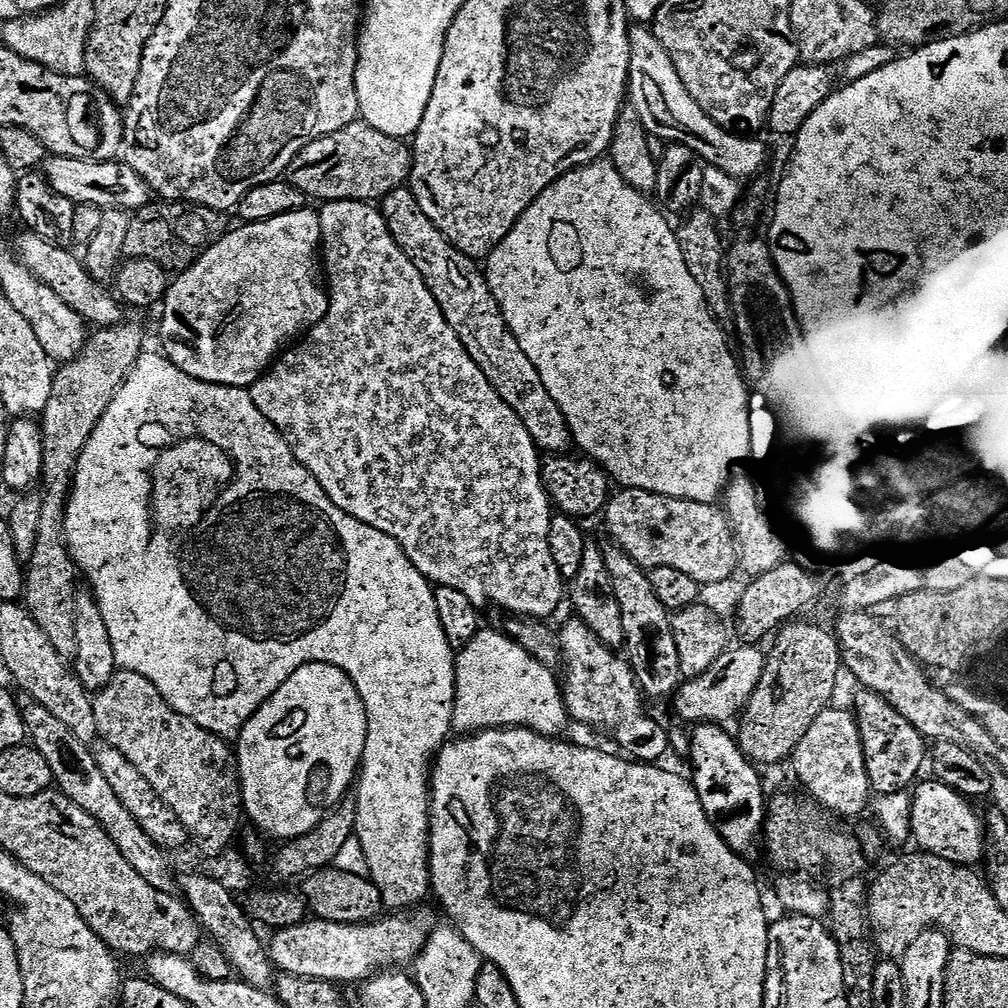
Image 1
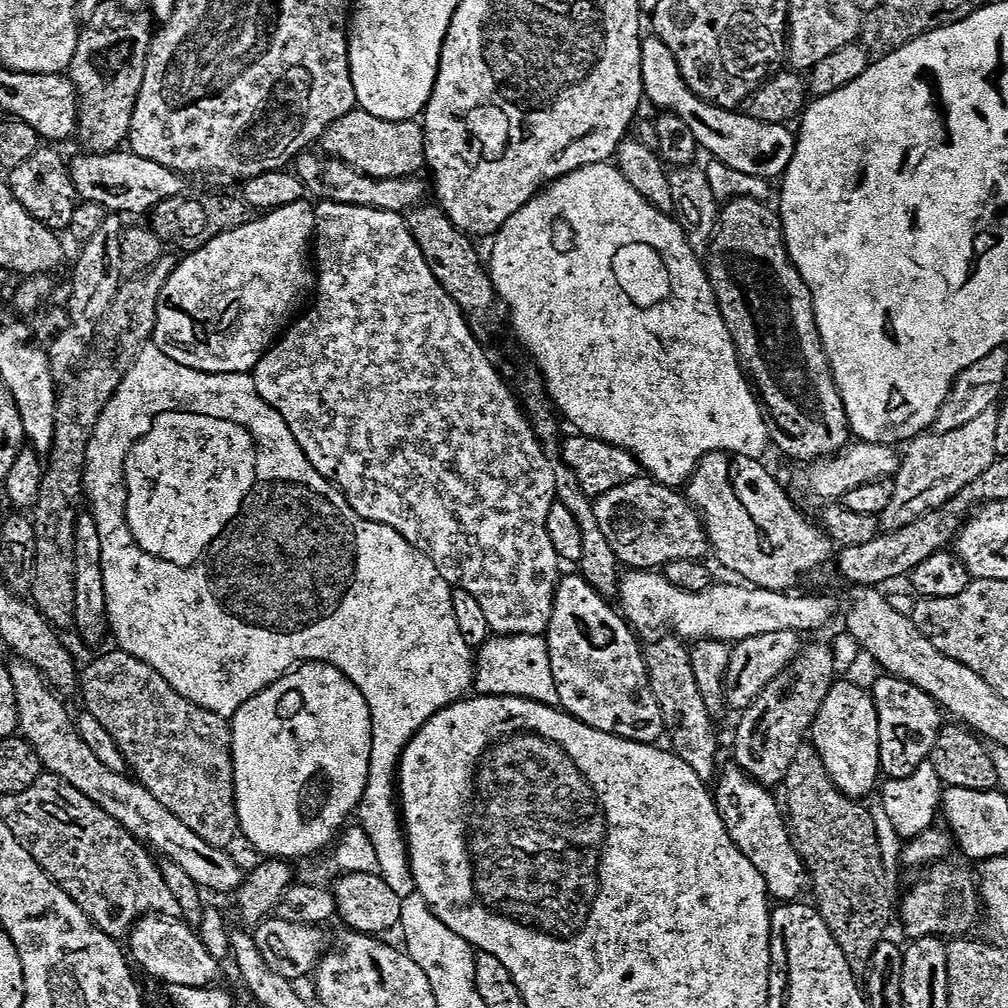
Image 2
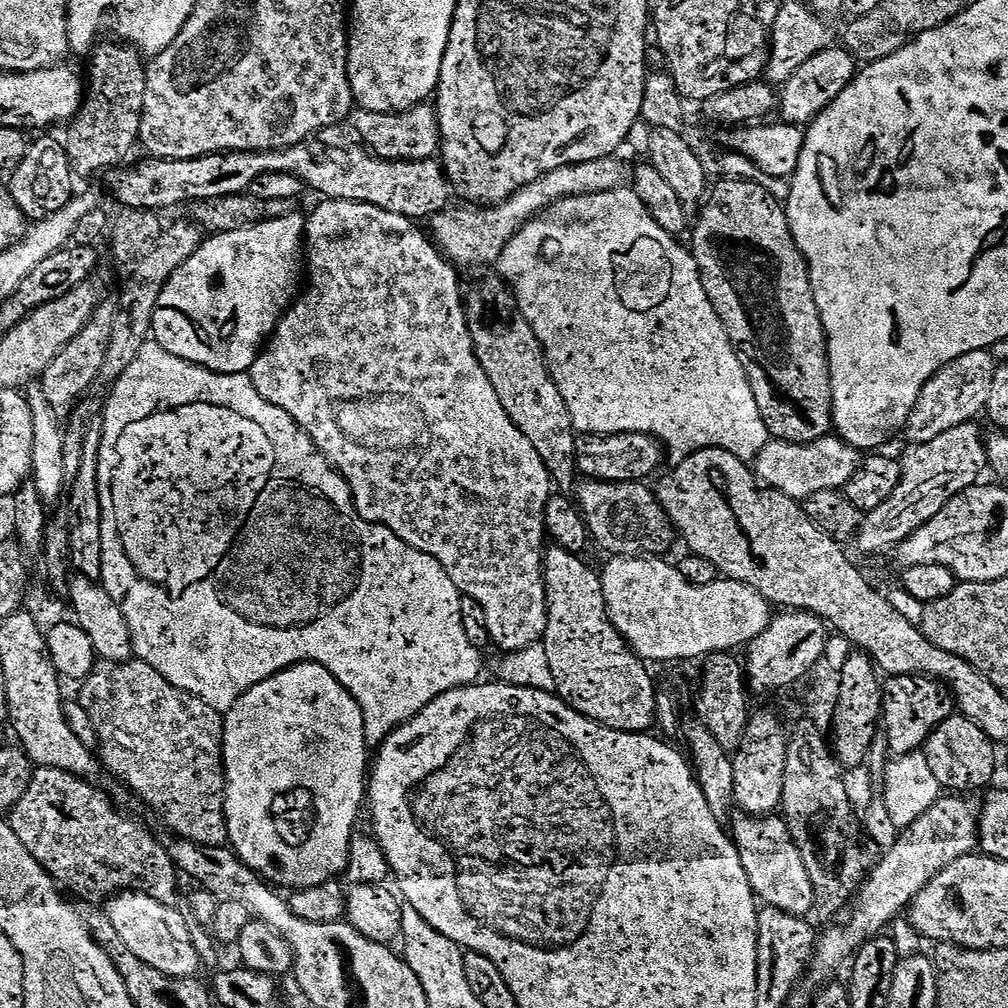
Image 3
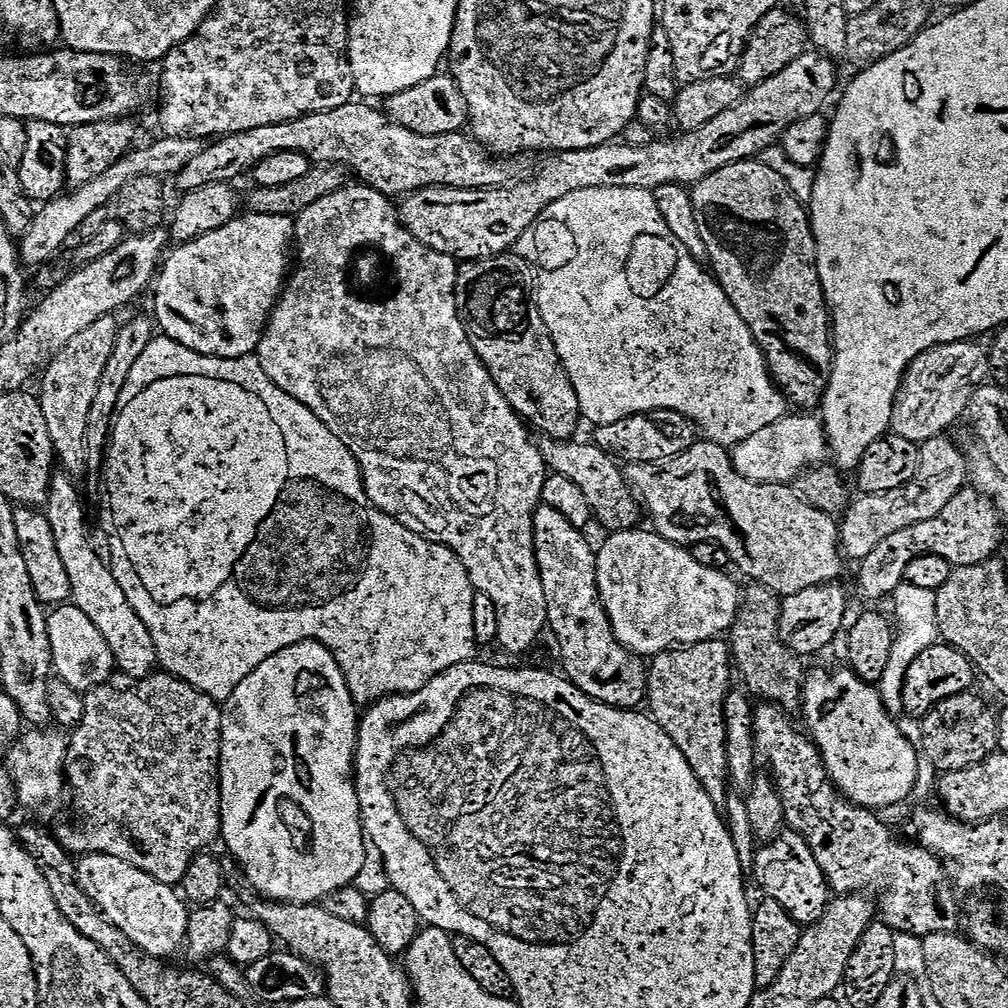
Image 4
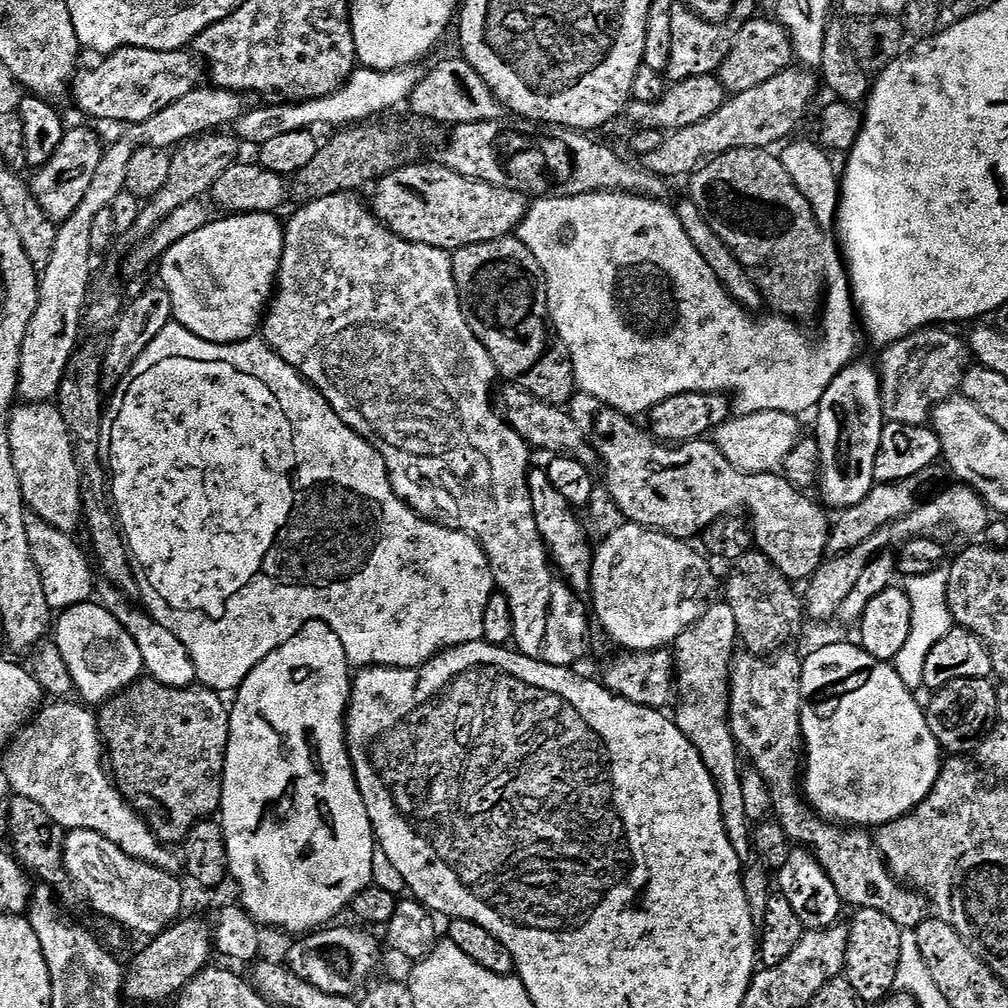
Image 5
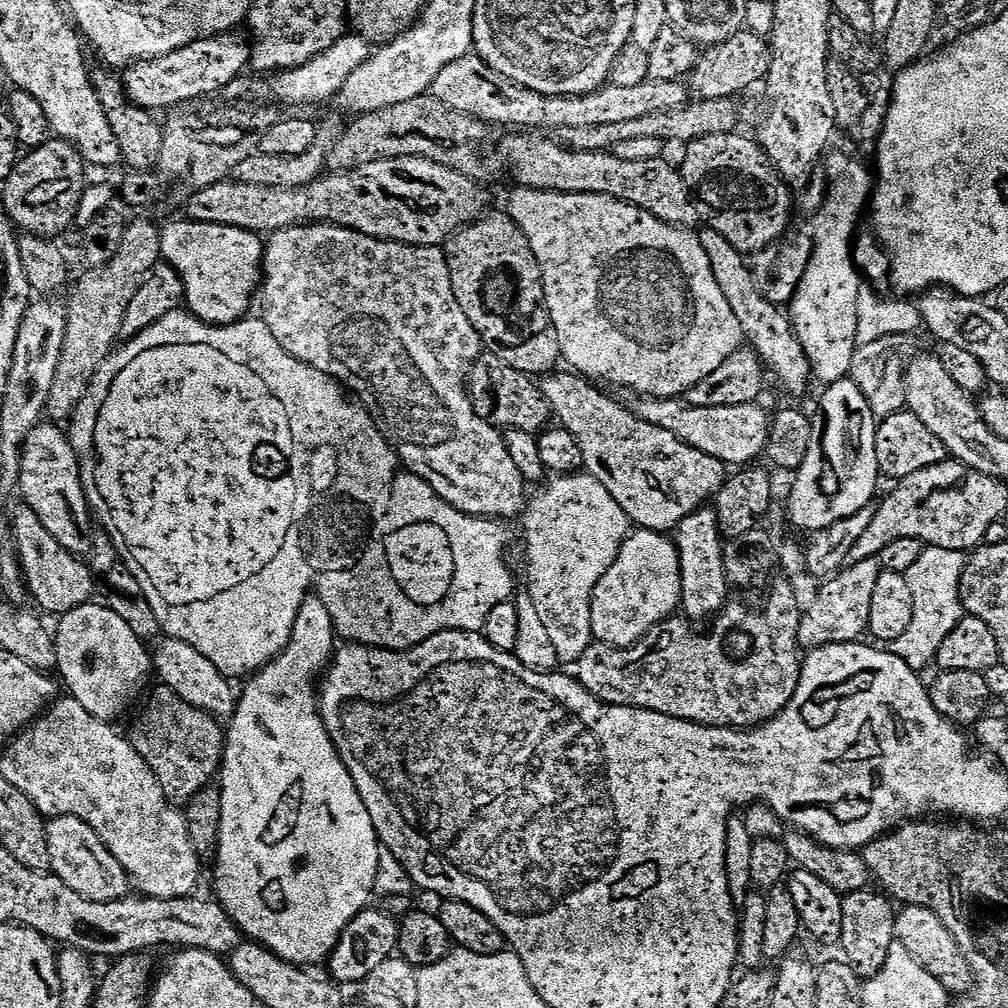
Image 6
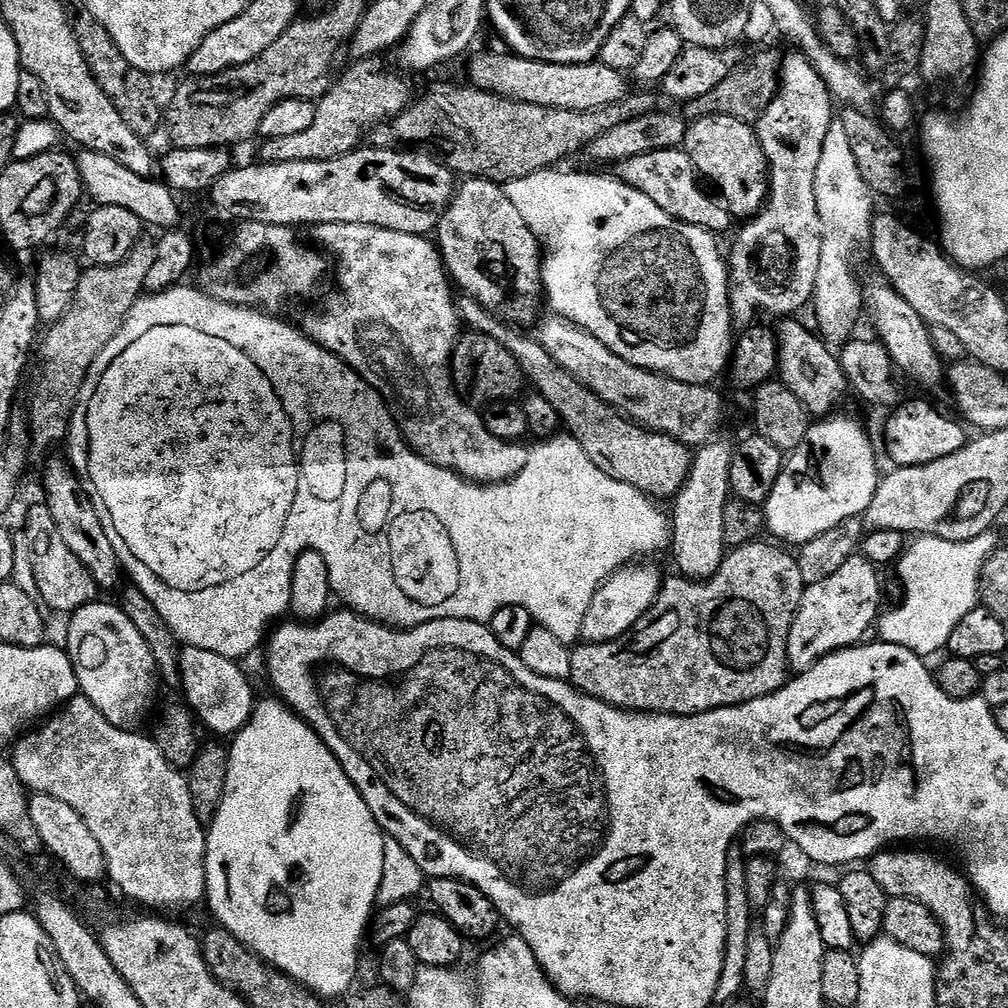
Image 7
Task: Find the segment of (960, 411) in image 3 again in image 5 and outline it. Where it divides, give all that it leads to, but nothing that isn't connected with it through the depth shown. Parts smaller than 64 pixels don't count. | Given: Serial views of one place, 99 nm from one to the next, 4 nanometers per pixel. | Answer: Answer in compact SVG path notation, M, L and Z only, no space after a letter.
M940 326L914 332L902 342L903 347L912 348L896 364L892 372L891 351L884 350L878 363L880 397L885 421L893 424L924 426L929 423L932 410L943 400L951 400L957 395L965 372L970 367L970 349L963 339L955 336L955 331Z

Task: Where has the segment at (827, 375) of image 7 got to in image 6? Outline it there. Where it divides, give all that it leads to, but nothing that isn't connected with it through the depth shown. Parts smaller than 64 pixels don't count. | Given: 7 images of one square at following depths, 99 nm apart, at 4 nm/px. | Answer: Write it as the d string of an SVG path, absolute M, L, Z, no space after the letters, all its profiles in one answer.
M704 226L698 232L702 248L710 258L714 278L718 278L718 286L722 286L722 294L730 302L734 310L734 318L738 318L738 326L742 326L744 339L751 347L755 348L764 362L764 367L772 372L784 383L784 388L794 395L800 396L808 388L808 383L813 383L812 364L804 353L802 342L796 336L796 326L791 315L784 313L785 309L775 300L769 300L767 295L756 285L752 272L748 269L745 253L739 252L718 230L711 226Z

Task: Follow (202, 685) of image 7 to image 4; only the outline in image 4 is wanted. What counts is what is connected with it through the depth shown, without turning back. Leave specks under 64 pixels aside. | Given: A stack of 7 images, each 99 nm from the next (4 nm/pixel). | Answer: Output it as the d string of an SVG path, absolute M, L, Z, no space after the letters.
M60 470L53 475L52 485L48 491L46 515L50 522L50 530L54 530L54 542L58 545L58 554L66 565L66 574L70 574L72 590L71 603L86 614L102 630L102 636L110 646L116 658L117 669L123 675L134 678L151 676L158 664L156 643L142 618L138 618L138 610L130 606L122 586L118 586L118 578L114 578L111 567L96 553L92 545L92 536L88 533L88 512L80 501L77 481L67 472Z

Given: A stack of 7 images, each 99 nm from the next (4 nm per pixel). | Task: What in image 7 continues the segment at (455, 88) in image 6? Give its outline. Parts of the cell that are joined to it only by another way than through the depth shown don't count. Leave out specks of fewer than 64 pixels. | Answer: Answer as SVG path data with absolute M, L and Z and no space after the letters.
M515 54L508 56L476 56L468 68L468 76L475 87L492 92L518 104L550 106L558 110L598 110L619 104L629 95L628 84L619 71L601 62L591 64L547 64L541 60L526 60Z

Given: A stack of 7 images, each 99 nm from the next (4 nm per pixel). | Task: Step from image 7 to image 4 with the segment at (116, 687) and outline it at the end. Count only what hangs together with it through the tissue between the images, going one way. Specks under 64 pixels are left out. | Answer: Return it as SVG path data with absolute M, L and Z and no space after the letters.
M69 602L59 605L49 615L48 633L55 675L65 680L74 690L88 692L94 686L106 682L117 671L116 658L106 638L102 636L102 630L98 630L98 626L94 626L94 622L86 618L86 614L78 610L75 604Z

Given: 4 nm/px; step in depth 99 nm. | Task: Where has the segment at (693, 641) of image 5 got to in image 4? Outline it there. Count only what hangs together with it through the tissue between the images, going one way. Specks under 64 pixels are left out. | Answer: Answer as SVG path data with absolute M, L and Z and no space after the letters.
M717 638L668 648L651 657L647 670L647 711L656 724L670 734L670 742L682 750L682 758L686 758L686 762L690 762L690 770L694 770L694 778L698 778L698 782L702 782L702 790L710 794L710 802L714 802L716 808L724 809L730 795L724 707L733 687L732 676L734 680L729 641Z

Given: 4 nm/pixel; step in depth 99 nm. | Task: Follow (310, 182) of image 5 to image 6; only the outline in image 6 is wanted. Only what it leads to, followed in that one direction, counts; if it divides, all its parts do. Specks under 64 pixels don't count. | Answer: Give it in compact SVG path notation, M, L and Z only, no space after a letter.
M430 94L410 98L410 102L398 102L398 106L386 106L382 110L365 112L353 120L356 121L349 128L347 125L341 131L338 142L334 142L334 150L330 150L326 164L332 172L349 172L358 166L366 166L366 162L407 156L421 156L430 162L438 162L450 170L461 172L463 176L480 178L484 172L484 139L489 132L484 121L470 114L462 114L462 110L454 110L446 106L446 102L438 102L438 98Z

